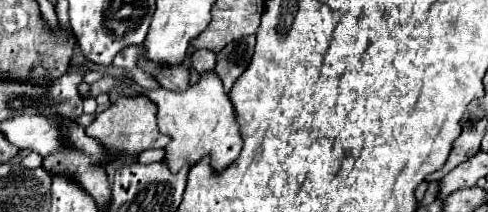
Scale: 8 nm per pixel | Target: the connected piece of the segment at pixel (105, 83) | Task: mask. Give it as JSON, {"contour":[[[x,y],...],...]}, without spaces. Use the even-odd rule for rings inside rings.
{"contour":[[[105,75],[105,77],[101,77],[99,81],[95,81],[95,83],[91,85],[89,93],[83,95],[83,99],[87,99],[87,97],[93,97],[93,99],[95,99],[99,93],[109,93],[115,85],[117,85],[117,81],[115,81],[113,77],[109,77],[109,75]]]}

